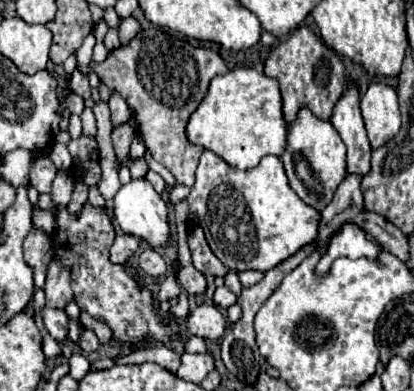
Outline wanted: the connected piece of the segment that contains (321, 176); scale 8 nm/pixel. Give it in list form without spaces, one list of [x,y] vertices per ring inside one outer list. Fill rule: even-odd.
[[[301,109],[297,121],[291,123],[287,149],[281,155],[281,161],[289,179],[289,187],[303,203],[317,211],[323,211],[329,205],[329,199],[333,199],[341,179],[345,179],[345,145],[339,133],[329,121],[317,119],[309,109]]]

